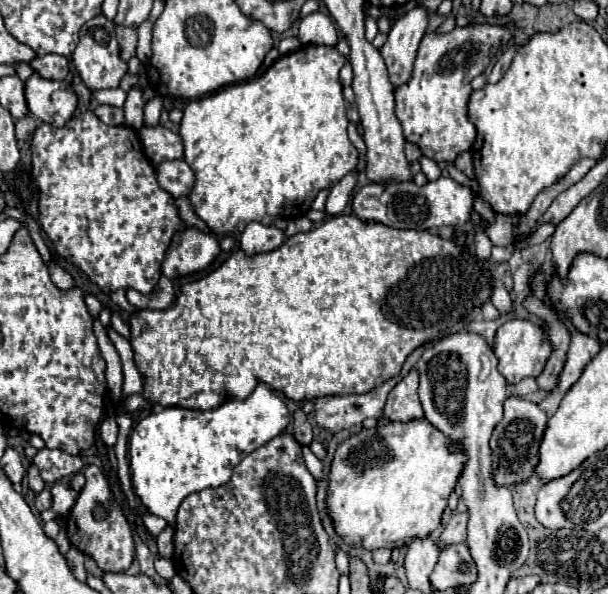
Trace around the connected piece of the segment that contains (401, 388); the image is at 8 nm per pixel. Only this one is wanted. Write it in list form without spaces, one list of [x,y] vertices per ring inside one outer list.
[[[411,368],[411,372],[389,392],[383,414],[389,420],[401,420],[401,422],[423,418],[421,402],[417,398],[417,386],[419,386],[417,370]]]

